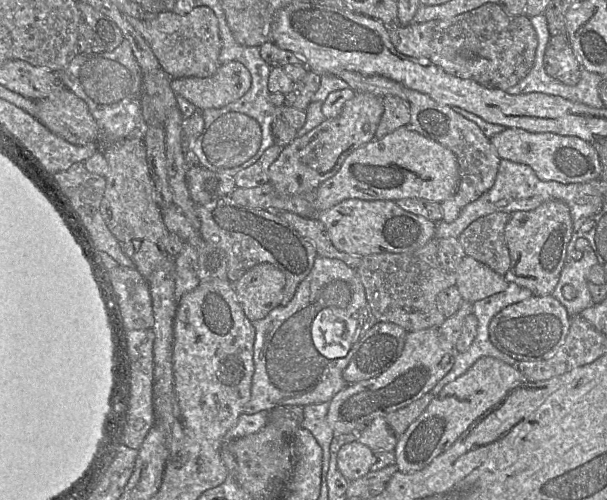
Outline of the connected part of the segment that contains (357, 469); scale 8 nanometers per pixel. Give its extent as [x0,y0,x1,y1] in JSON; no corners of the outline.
[337,441,374,482]

